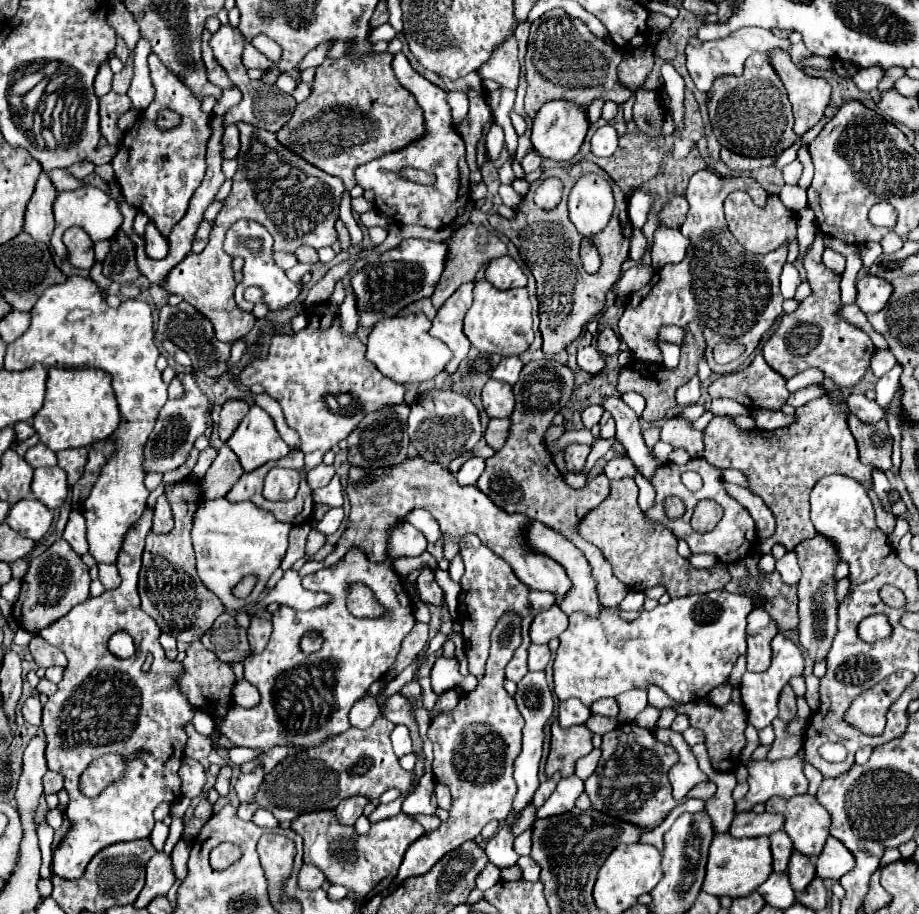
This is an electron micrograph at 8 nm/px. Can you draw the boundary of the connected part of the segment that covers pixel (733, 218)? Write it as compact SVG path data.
M734 191L730 197L724 201L724 211L726 211L726 221L728 229L736 237L736 241L750 253L756 255L766 255L780 245L790 245L796 239L796 227L798 227L798 215L790 209L784 207L778 195L768 195L768 201L764 207L758 207L752 203L752 199L744 191Z

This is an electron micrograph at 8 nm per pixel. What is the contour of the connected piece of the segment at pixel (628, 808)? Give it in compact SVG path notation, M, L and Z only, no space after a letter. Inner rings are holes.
M634 723L620 725L616 731L602 737L602 757L596 773L586 779L586 793L592 807L640 827L658 827L662 819L676 807L676 799L672 797L672 787L666 777L668 769L676 761L678 753L672 745L656 741L650 731L642 731Z

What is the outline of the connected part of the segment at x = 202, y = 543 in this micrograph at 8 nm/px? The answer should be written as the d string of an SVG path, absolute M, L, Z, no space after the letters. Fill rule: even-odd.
M214 499L200 505L192 527L192 545L196 551L196 569L202 583L222 601L228 611L238 611L258 599L268 577L280 567L288 549L288 533L292 523L278 521L272 513L258 509L254 503L230 503ZM256 575L256 585L246 599L234 597L232 589L246 577Z

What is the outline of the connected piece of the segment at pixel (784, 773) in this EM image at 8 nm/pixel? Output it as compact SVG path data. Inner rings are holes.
M760 759L748 763L748 795L736 803L738 811L752 809L754 803L766 803L772 795L784 799L808 791L808 779L802 773L802 759Z

